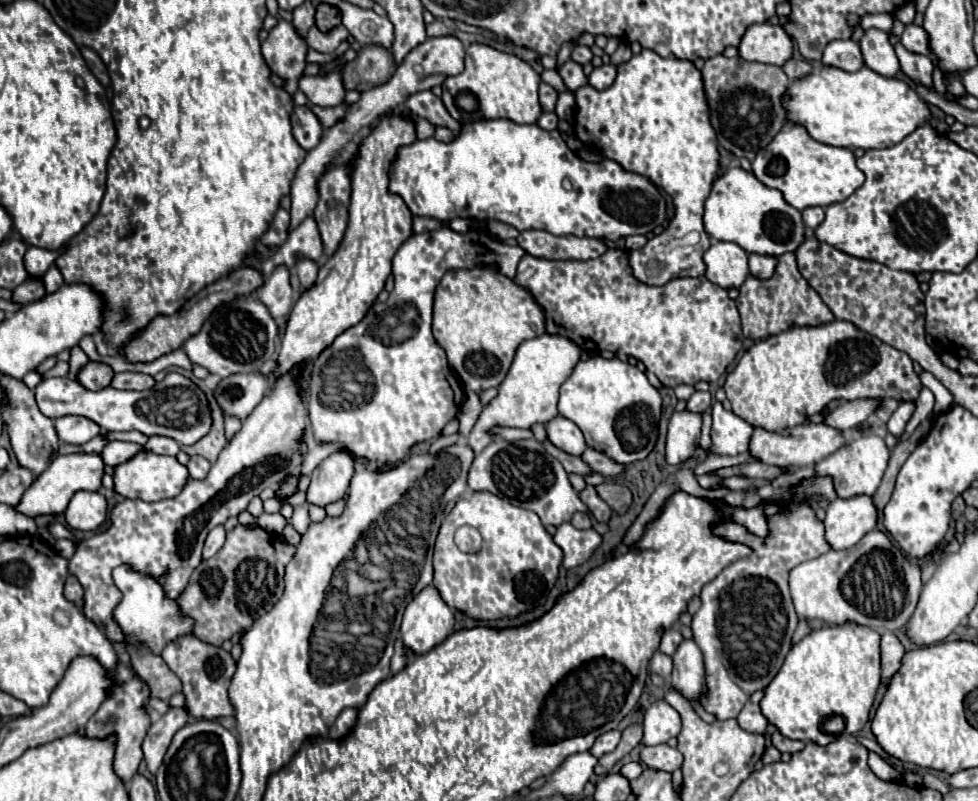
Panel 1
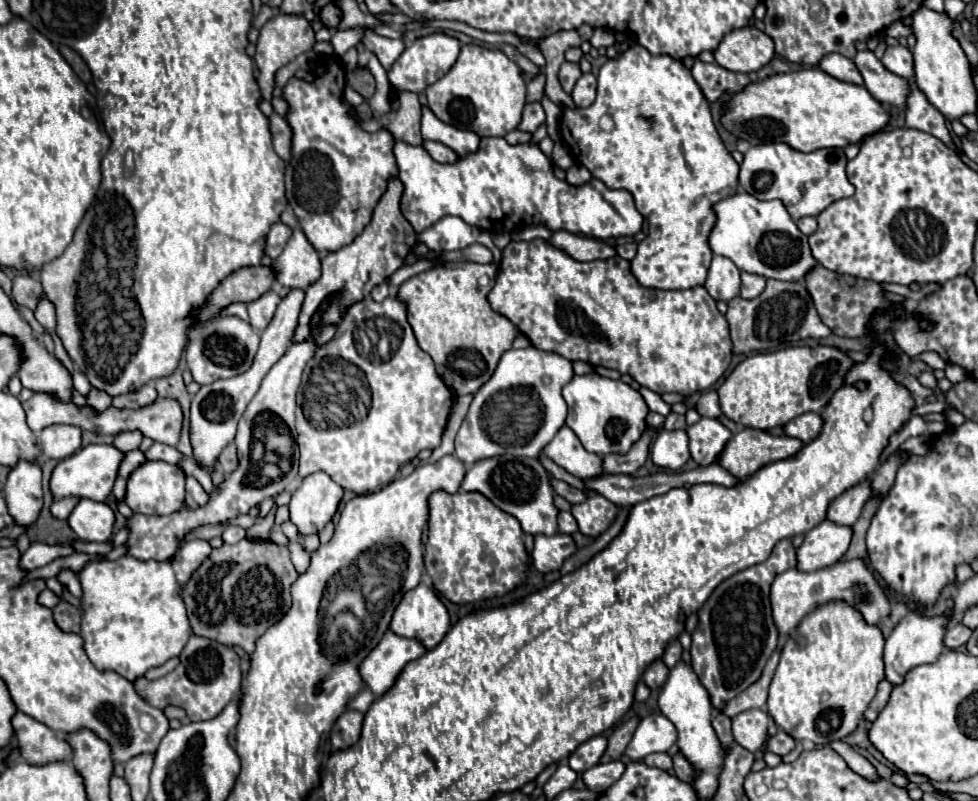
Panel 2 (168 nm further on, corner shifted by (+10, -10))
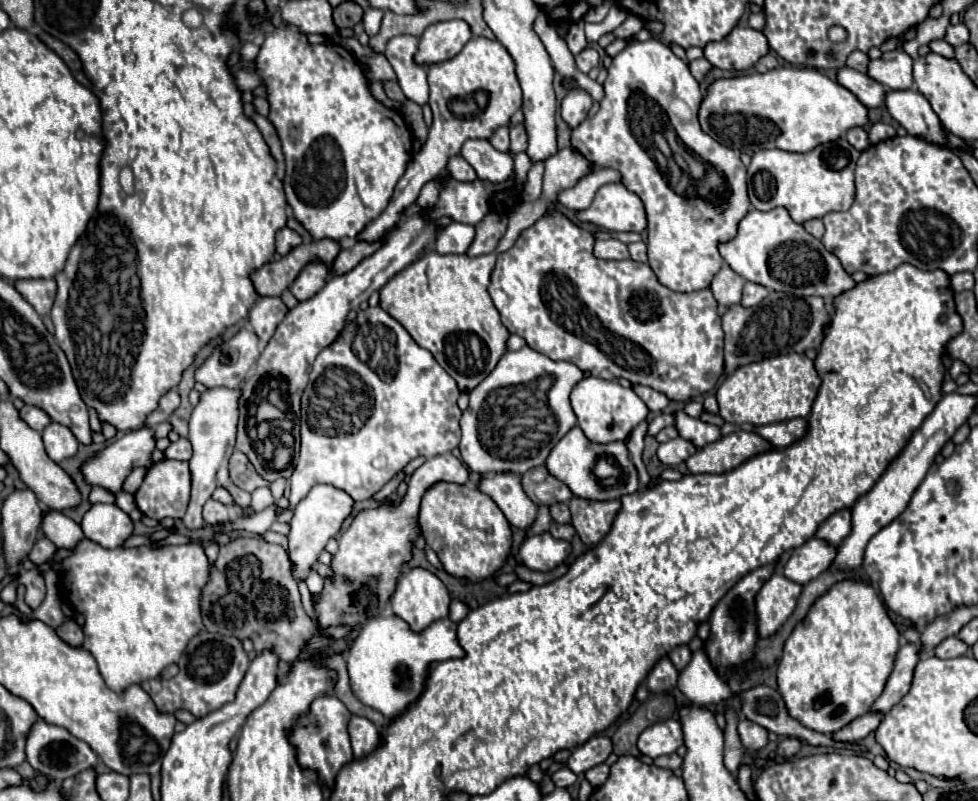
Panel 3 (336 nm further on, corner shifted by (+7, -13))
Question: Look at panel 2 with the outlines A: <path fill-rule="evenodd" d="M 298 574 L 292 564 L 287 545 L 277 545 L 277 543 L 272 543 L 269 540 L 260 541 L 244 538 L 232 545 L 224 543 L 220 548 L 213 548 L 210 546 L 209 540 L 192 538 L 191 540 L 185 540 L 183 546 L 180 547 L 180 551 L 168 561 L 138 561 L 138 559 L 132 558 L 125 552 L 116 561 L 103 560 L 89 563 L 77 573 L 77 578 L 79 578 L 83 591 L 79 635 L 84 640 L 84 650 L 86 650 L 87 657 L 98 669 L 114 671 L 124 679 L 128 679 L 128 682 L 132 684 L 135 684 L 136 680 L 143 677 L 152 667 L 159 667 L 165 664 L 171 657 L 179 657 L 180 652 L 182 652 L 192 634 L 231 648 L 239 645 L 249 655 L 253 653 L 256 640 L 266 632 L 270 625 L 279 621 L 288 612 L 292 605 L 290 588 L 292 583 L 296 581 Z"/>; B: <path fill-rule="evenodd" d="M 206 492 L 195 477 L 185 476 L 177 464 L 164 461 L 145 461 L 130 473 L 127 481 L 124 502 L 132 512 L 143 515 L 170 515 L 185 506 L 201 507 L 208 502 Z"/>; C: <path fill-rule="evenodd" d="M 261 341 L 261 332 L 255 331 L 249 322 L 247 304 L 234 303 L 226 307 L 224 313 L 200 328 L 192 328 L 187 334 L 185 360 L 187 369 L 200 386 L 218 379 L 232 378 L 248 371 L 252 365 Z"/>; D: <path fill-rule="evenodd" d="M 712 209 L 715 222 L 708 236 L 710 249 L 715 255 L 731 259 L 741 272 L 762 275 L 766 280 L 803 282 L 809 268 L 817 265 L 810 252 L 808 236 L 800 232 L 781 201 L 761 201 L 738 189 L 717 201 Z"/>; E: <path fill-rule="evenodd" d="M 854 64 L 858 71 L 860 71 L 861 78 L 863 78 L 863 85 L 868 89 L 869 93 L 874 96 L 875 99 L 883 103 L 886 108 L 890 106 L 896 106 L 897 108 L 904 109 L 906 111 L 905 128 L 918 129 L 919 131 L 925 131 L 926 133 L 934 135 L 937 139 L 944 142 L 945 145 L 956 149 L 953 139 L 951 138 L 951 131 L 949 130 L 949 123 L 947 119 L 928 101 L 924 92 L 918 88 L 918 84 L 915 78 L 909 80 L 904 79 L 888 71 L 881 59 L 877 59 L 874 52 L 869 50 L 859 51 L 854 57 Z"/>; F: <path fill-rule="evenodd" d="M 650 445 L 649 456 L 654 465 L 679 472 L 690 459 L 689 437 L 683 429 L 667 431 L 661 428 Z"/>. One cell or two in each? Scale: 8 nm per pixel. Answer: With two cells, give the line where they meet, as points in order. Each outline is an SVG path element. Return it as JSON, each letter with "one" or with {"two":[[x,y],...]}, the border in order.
{"A":{"two":[[213,548],[180,589],[186,616],[193,633]]},"B":{"two":[[186,476],[184,479],[185,505]]},"C":{"two":[[224,313],[236,316],[248,320]]},"D":"one","E":{"two":[[907,80],[908,91],[904,97],[904,108]]},"F":"one"}

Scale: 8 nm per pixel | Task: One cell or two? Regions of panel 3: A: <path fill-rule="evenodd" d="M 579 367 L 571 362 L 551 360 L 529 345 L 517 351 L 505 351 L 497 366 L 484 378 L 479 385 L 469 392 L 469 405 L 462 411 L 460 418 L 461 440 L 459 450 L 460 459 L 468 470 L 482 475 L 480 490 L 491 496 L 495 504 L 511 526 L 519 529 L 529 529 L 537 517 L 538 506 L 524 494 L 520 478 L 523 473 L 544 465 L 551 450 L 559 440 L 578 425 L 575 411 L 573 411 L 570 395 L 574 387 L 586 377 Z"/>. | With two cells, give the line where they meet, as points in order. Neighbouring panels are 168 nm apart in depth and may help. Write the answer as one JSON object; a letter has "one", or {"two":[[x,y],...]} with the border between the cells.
{"A":{"two":[[482,475],[495,472],[514,472],[520,475]]}}

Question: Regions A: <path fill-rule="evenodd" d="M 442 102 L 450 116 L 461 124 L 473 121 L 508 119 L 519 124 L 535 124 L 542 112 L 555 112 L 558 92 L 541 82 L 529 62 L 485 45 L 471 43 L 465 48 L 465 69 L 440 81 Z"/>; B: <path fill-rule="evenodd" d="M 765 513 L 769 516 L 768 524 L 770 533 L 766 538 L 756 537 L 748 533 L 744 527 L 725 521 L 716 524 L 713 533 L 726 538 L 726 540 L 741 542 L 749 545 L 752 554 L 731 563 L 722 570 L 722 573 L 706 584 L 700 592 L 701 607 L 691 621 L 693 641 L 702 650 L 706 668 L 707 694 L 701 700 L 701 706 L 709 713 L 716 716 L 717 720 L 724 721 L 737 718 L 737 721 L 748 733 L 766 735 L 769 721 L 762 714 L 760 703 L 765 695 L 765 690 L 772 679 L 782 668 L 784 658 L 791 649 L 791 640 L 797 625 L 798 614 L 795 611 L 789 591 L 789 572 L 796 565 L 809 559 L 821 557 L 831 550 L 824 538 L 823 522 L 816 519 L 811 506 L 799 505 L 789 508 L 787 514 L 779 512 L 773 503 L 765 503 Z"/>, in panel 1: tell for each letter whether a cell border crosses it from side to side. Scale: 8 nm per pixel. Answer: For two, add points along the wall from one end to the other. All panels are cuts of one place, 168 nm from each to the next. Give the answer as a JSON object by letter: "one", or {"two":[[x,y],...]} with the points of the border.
{"A":{"two":[[540,81],[537,99],[543,111]]},"B":{"two":[[764,690],[756,690],[742,705],[737,717]]}}

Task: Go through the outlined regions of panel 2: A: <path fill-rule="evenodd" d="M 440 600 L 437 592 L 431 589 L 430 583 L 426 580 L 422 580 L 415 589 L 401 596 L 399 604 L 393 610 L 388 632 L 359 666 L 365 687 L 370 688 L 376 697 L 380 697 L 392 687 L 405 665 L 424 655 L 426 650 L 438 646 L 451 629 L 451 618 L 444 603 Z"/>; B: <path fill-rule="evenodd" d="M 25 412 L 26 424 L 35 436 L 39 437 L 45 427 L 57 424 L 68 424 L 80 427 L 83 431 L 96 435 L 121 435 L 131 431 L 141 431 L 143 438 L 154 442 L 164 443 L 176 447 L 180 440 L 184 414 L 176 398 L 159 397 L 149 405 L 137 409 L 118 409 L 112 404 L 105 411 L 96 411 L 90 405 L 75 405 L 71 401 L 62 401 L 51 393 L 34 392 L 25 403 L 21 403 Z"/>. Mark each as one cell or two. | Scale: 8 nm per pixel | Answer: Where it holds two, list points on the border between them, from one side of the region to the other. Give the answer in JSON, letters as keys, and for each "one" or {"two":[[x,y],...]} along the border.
{"A":{"two":[[389,630],[399,636],[413,638],[427,649]]},"B":"one"}

